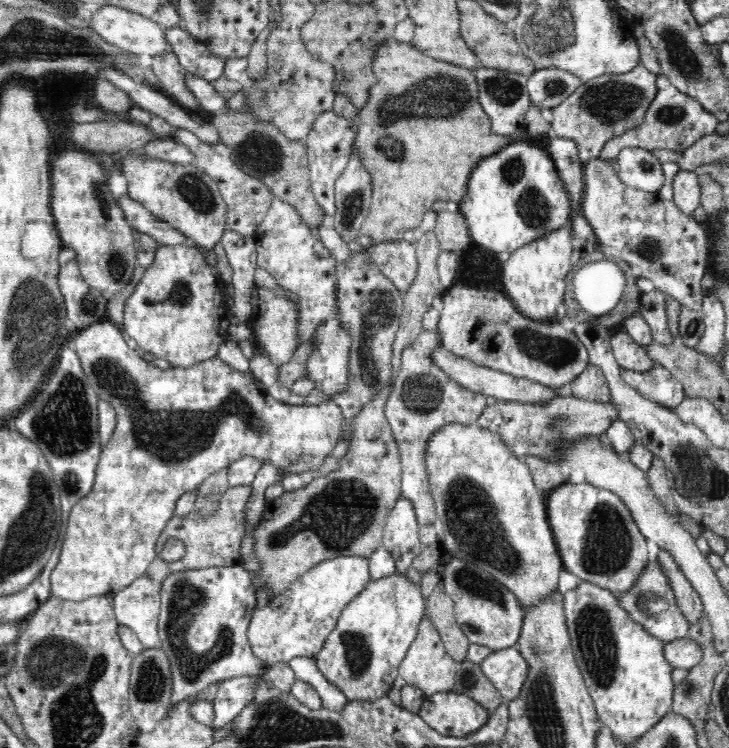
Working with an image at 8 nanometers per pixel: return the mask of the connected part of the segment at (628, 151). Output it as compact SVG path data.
M624 148L618 154L620 179L634 189L658 195L665 183L662 163L650 152L642 148Z

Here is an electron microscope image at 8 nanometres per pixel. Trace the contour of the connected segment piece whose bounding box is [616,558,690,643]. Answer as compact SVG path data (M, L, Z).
M657 558L648 560L648 566L644 568L642 576L636 578L636 586L632 590L616 593L616 597L619 598L620 605L628 610L628 615L634 621L640 622L648 630L648 633L652 633L654 637L658 637L664 643L686 636L688 628L690 628L690 623L679 609L676 597L659 562L657 562Z

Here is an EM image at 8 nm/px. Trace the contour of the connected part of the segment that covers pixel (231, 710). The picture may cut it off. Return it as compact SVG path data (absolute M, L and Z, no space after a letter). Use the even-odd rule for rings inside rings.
M249 675L219 681L211 702L213 731L228 726L248 702L253 701L252 690L259 678L260 675Z

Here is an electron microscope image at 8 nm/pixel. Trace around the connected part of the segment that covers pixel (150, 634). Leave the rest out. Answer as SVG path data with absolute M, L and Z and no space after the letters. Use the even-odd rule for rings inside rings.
M142 574L113 595L112 612L117 624L133 630L144 648L161 648L158 632L161 585Z

